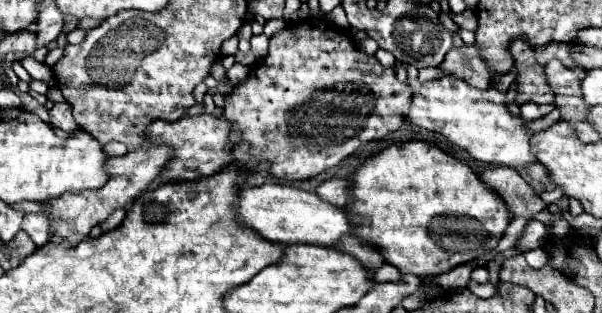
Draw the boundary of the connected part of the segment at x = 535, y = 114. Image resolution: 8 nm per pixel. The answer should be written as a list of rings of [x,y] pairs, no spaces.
[[[525,102],[525,104],[521,106],[521,112],[519,112],[519,114],[521,114],[525,120],[537,120],[537,118],[549,114],[551,110],[553,110],[553,104],[535,104],[535,102]]]

